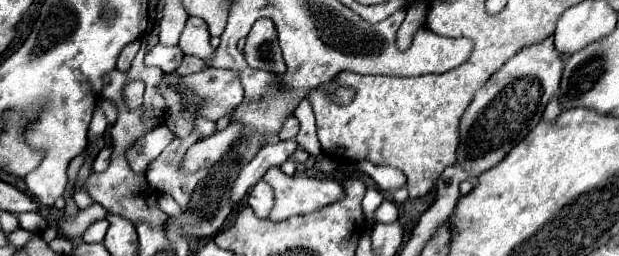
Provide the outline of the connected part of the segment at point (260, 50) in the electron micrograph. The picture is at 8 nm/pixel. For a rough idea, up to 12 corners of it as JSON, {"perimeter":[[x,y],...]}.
{"perimeter":[[270,19],[256,21],[243,49],[246,63],[276,75],[286,63]]}

